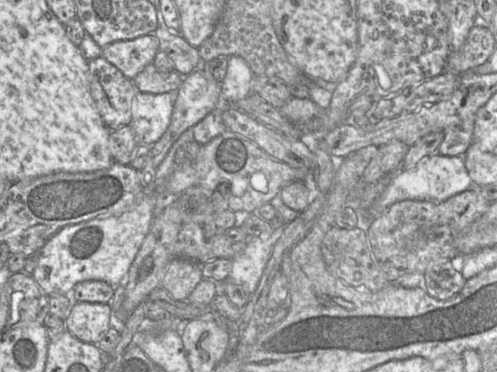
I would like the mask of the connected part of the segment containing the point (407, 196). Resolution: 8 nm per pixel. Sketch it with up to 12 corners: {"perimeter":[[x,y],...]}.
{"perimeter":[[433,153],[400,168],[370,207],[443,202],[473,185],[463,156]]}

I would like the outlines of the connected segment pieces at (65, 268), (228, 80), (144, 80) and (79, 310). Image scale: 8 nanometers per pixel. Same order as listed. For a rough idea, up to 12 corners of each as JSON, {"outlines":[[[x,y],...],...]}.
{"outlines":[[[155,196],[63,227],[32,278],[47,296],[77,283],[126,287]],[[240,56],[228,59],[222,99],[234,106],[251,93],[254,74]],[[153,63],[132,80],[139,92],[162,94],[180,87],[176,70],[159,72]],[[74,302],[64,323],[97,345],[111,326],[110,304]]]}

